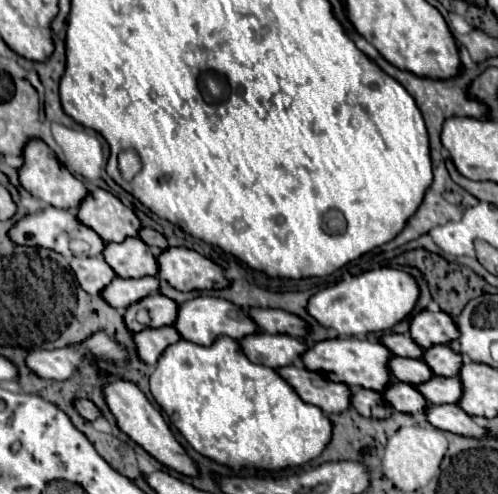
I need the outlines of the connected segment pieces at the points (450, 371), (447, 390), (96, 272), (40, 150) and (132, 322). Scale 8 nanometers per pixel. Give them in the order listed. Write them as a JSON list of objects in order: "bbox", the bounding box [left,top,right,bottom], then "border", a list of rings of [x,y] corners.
[{"bbox":[424,346,464,376],"border":[[[432,346],[424,354],[424,362],[438,376],[458,376],[464,366],[464,356],[450,346]]]},{"bbox":[416,376,462,404],"border":[[[434,376],[430,382],[416,386],[430,404],[460,404],[462,398],[462,382],[458,378],[438,378]]]},{"bbox":[70,256,116,294],"border":[[[104,256],[94,258],[72,258],[70,266],[88,294],[102,294],[106,286],[116,278],[114,270],[106,264]]]},{"bbox":[20,142,88,212],"border":[[[30,142],[30,146],[26,146],[24,150],[24,166],[20,168],[20,182],[22,186],[36,198],[44,200],[46,204],[54,206],[54,208],[64,208],[64,210],[72,210],[76,212],[78,206],[82,204],[82,200],[88,196],[88,188],[82,180],[74,178],[56,158],[56,154],[44,144],[44,142]]]},{"bbox":[124,294,178,332],"border":[[[150,294],[144,300],[130,306],[124,314],[126,326],[132,332],[140,332],[144,328],[162,328],[172,326],[178,318],[178,304],[164,294]]]}]

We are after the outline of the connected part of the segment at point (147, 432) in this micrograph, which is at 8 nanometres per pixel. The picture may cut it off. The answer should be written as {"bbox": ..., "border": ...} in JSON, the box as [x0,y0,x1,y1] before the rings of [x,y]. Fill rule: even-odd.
{"bbox":[104,374,198,478],"border":[[[112,374],[104,376],[104,380],[106,380],[106,404],[112,410],[112,414],[116,416],[120,430],[126,432],[136,444],[140,444],[150,456],[154,456],[164,466],[168,466],[168,468],[172,468],[184,476],[192,476],[192,478],[198,476],[198,466],[188,456],[184,446],[174,438],[170,426],[162,418],[162,414],[148,402],[148,398],[142,394],[142,390],[136,384],[120,380]]]}

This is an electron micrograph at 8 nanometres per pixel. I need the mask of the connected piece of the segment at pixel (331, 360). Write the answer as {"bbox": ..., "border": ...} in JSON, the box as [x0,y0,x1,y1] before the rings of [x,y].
{"bbox":[302,338,392,392],"border":[[[332,338],[332,340],[316,342],[302,356],[304,366],[308,370],[318,372],[330,382],[362,386],[362,388],[370,388],[376,392],[382,392],[392,384],[392,372],[388,366],[390,358],[392,354],[382,342],[370,342],[370,340],[358,340],[358,338]]]}

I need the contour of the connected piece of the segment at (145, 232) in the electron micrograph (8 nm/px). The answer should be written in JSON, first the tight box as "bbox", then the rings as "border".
{"bbox":[140,228,168,254],"border":[[[142,228],[142,234],[140,234],[140,238],[150,246],[150,250],[154,252],[154,254],[160,254],[160,252],[164,252],[166,248],[168,248],[168,242],[166,242],[166,238],[160,234],[160,232],[156,232],[156,230],[150,230],[150,228]]]}

